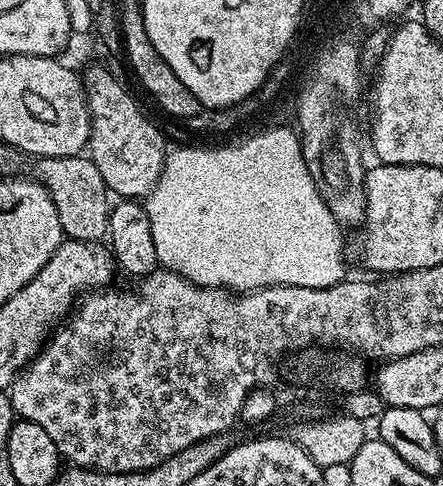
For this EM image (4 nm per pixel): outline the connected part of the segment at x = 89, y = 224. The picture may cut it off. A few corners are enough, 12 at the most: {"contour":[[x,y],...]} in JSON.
{"contour":[[37,157],[65,238],[103,242],[110,190],[92,158]]}

